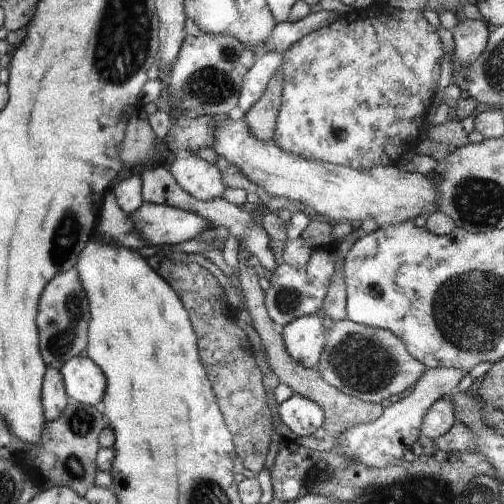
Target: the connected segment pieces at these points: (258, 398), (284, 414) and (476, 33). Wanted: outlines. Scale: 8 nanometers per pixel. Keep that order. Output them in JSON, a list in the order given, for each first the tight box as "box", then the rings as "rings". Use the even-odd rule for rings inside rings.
[{"box":[146,254,275,474],"rings":[[[162,254],[146,258],[146,262],[176,291],[188,311],[197,334],[197,347],[204,370],[233,436],[235,453],[242,458],[245,468],[258,474],[265,467],[264,461],[272,442],[270,436],[275,427],[266,401],[263,372],[254,361],[246,333],[236,323],[235,312],[226,304],[223,287],[210,271],[198,263],[175,264]]]},{"box":[278,393,324,437],"rings":[[[294,393],[279,404],[278,416],[298,437],[309,437],[323,427],[324,413],[313,400]]]},{"box":[452,18,491,65],"rings":[[[458,18],[452,31],[455,42],[454,56],[464,65],[472,64],[487,45],[491,26],[487,21]]]}]

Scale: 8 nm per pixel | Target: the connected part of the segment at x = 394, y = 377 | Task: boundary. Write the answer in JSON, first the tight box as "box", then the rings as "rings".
{"box":[318,318,426,404],"rings":[[[347,318],[328,324],[318,370],[321,377],[341,393],[378,404],[413,388],[426,368],[411,356],[404,341],[391,330],[367,327]]]}

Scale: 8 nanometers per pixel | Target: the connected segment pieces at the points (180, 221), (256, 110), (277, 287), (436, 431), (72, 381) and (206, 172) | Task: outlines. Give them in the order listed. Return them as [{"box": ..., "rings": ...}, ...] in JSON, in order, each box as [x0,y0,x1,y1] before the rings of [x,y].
[{"box":[132,203,209,246],"rings":[[[142,203],[132,218],[150,246],[177,245],[196,239],[209,226],[200,215],[154,203]]]},{"box":[245,68,283,142],"rings":[[[280,68],[267,84],[262,98],[245,114],[250,132],[262,142],[272,141],[283,95],[283,72]]]},{"box":[265,262,326,326],"rings":[[[282,262],[273,270],[270,286],[265,292],[265,305],[273,322],[284,326],[302,315],[316,315],[323,306],[325,296],[326,286],[310,278],[306,269],[297,269]]]},{"box":[421,396,456,440],"rings":[[[449,396],[439,398],[428,409],[421,424],[421,435],[432,440],[446,434],[456,422],[454,407]]]},{"box":[58,355,107,407],"rings":[[[78,355],[58,365],[58,369],[69,398],[88,406],[101,407],[107,378],[93,359]]]},{"box":[170,153,227,201],"rings":[[[194,153],[174,159],[170,172],[180,188],[199,201],[221,198],[227,189],[216,165]]]}]

